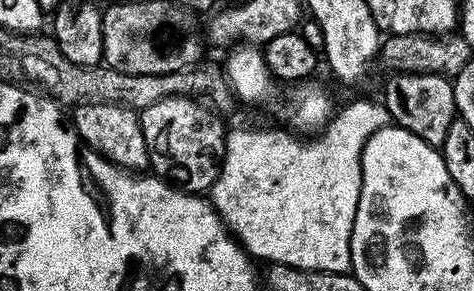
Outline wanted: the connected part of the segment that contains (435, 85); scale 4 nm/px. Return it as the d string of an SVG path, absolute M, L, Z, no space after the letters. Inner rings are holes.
M400 72L390 77L387 89L381 95L392 121L398 127L417 134L429 146L442 149L445 134L449 134L449 126L457 118L453 102L453 86L448 77L432 72Z

